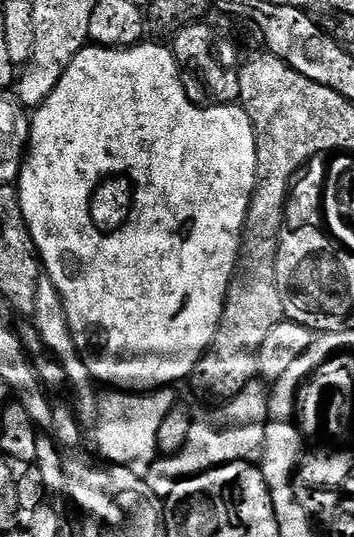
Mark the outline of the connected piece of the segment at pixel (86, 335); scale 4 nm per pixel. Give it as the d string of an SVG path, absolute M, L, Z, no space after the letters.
M140 43L126 49L84 47L76 55L73 63L69 63L65 75L61 75L57 87L43 100L43 104L34 110L33 116L30 118L30 141L27 142L25 160L22 162L17 180L19 206L23 212L27 230L31 233L31 238L35 244L35 251L39 255L42 272L51 280L53 287L57 287L57 291L61 295L63 306L65 307L65 315L69 319L69 331L73 335L80 353L86 358L91 376L99 383L108 381L111 384L108 386L114 387L119 391L150 391L171 387L176 384L174 381L186 382L191 374L194 373L196 365L199 364L203 354L206 353L213 343L215 332L219 326L219 320L223 314L223 304L227 298L227 288L231 282L232 275L235 273L235 263L239 260L239 240L243 238L243 224L247 218L249 203L255 190L255 176L257 175L257 143L255 142L255 132L253 131L253 123L249 119L247 112L243 110L243 106L238 103L211 103L208 104L208 109L202 109L201 106L194 105L187 98L187 89L183 86L182 79L179 78L181 67L175 61L174 52L168 46L166 49L163 45L147 44Z

